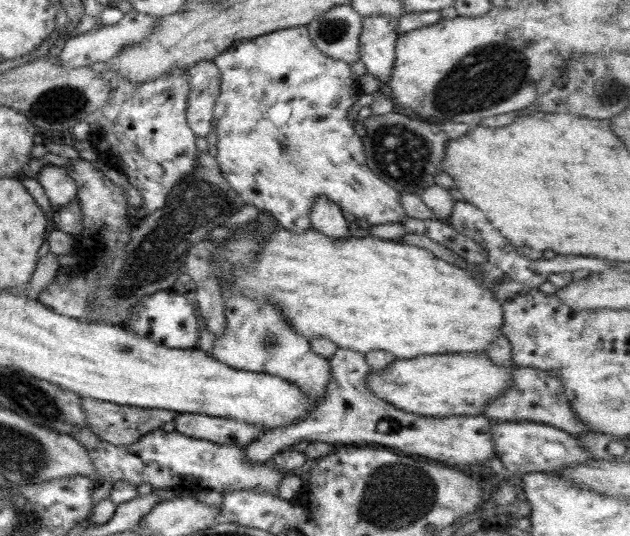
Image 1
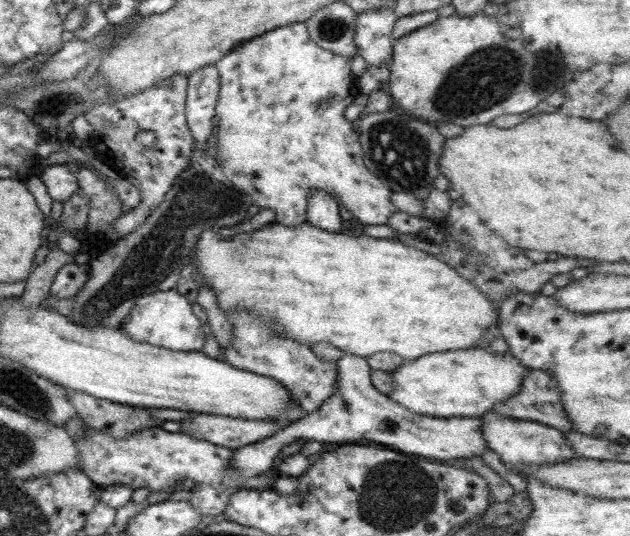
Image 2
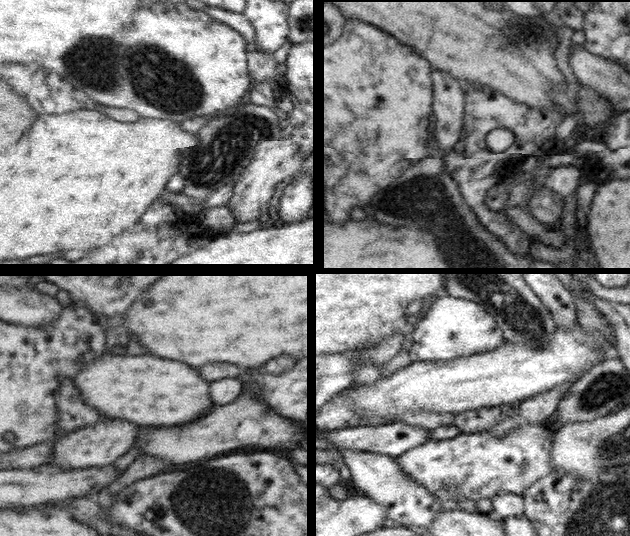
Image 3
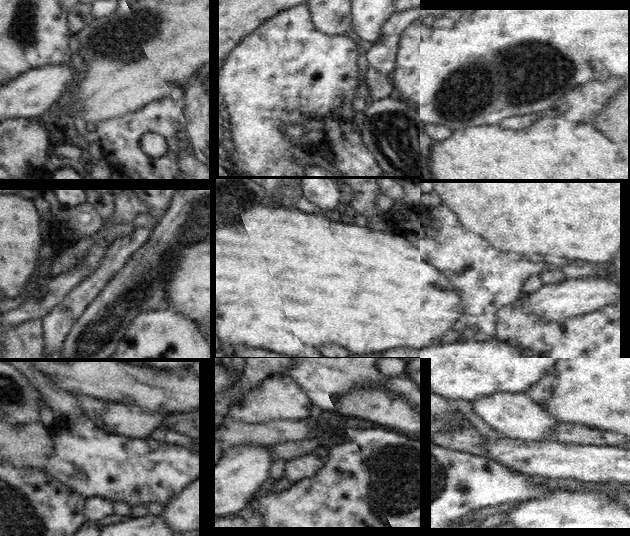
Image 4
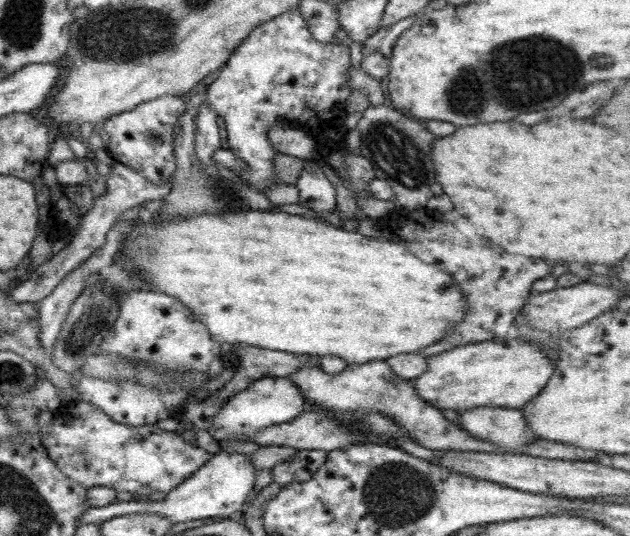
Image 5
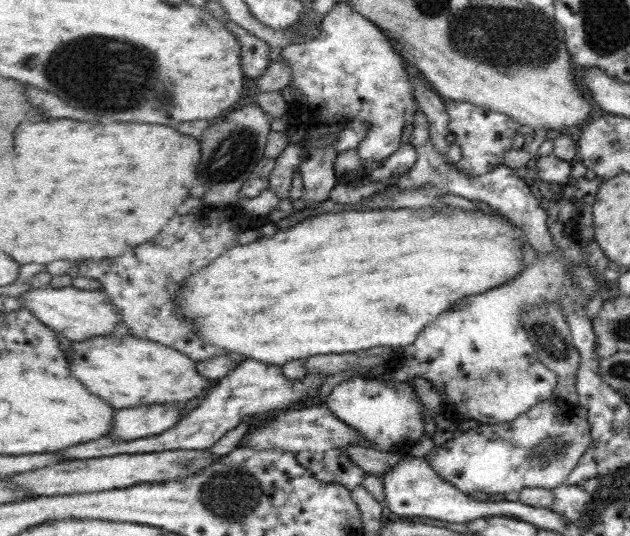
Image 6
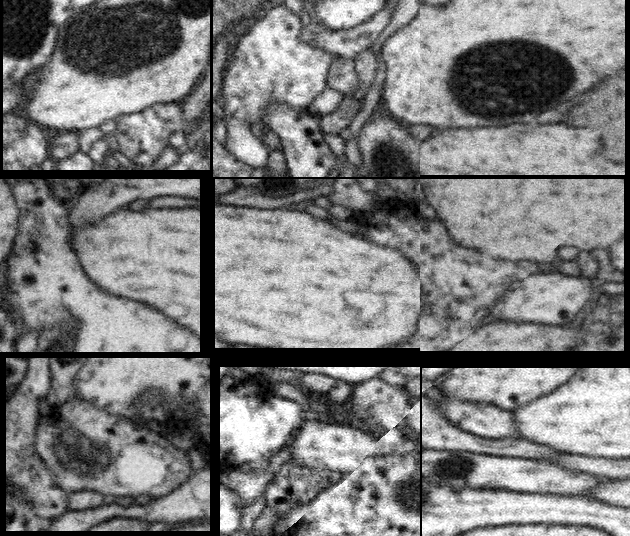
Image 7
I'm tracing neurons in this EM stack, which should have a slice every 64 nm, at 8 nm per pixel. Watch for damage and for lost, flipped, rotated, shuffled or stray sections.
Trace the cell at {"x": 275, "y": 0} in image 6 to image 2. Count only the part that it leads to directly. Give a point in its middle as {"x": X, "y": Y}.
{"x": 372, "y": 40}

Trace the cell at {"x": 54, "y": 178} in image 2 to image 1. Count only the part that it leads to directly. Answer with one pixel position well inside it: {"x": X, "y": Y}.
{"x": 60, "y": 188}

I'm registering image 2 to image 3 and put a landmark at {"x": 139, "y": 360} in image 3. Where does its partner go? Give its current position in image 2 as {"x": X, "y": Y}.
{"x": 471, "y": 351}

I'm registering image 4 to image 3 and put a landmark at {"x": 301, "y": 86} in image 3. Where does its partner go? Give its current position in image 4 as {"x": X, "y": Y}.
{"x": 342, "y": 81}

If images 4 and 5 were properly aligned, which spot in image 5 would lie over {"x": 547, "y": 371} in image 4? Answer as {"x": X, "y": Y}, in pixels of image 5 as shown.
{"x": 539, "y": 386}

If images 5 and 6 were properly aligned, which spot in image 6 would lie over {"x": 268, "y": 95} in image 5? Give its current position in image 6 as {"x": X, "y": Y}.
{"x": 361, "y": 95}

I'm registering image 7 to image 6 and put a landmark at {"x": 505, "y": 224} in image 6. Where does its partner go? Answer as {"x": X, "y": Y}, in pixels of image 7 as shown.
{"x": 106, "y": 226}

